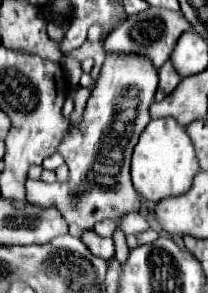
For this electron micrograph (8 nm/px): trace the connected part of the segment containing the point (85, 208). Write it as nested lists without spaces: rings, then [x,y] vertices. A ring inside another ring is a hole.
[[[110,53],[102,65],[100,79],[96,89],[92,91],[84,119],[78,129],[72,129],[62,145],[58,147],[58,153],[64,157],[64,161],[70,167],[70,181],[68,183],[44,183],[41,180],[26,179],[26,199],[40,207],[58,207],[58,211],[64,215],[68,225],[76,223],[82,231],[92,229],[94,223],[102,219],[118,219],[122,213],[132,213],[140,209],[140,197],[130,181],[130,157],[132,149],[138,143],[140,133],[150,121],[148,107],[154,101],[154,93],[158,87],[158,71],[152,65],[152,61],[144,55],[114,55]]]

